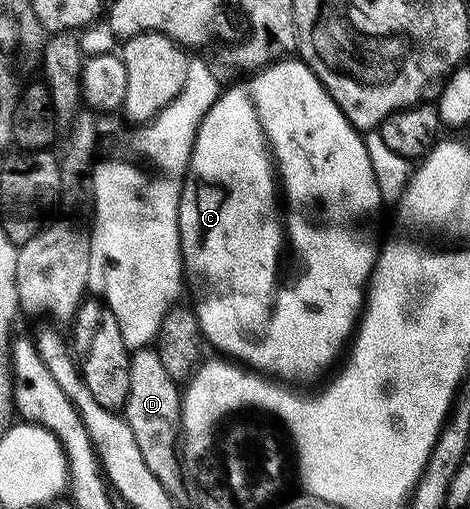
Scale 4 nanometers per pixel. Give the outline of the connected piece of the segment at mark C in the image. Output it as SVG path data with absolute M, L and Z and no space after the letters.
M280 59L266 69L260 69L246 79L239 80L243 81L228 89L226 86L213 107L209 107L205 119L201 119L191 148L191 161L187 164L187 175L183 179L179 200L179 249L183 253L185 285L189 293L191 289L190 304L197 315L204 342L219 352L216 354L283 383L311 381L326 371L327 364L339 352L344 352L349 338L357 328L365 304L365 290L377 256L375 233L367 226L367 220L384 202L369 161L364 134L352 127L349 119L345 119L341 107L333 103L317 75L313 75L313 71L302 59Z

